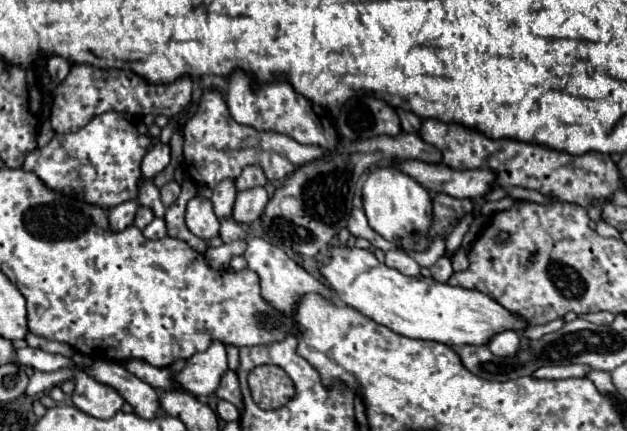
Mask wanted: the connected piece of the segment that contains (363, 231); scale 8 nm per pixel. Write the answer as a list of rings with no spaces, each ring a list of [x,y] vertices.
[[[352,210],[350,214],[350,220],[348,220],[348,230],[354,238],[366,238],[374,248],[380,248],[384,252],[392,250],[394,244],[390,244],[388,240],[384,240],[382,236],[378,236],[370,226],[368,226],[368,220],[364,216],[364,210]]]

